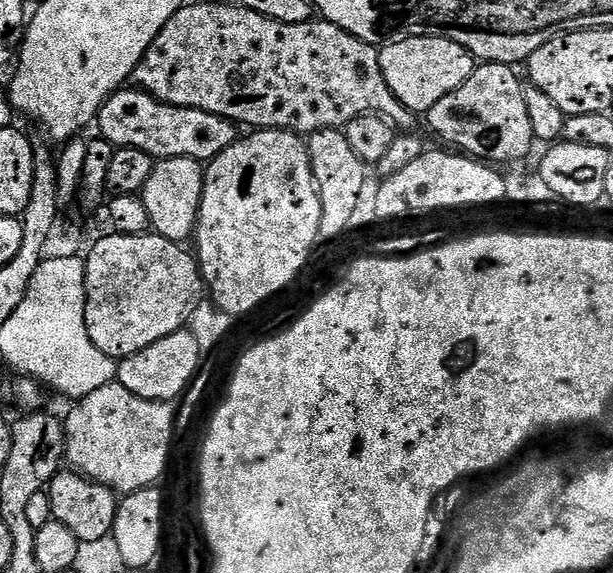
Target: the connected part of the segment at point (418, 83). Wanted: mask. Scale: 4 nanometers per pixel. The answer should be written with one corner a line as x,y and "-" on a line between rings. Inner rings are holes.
407,38
401,42
389,42
380,50
382,76
386,76
386,84
390,84
390,92
402,100
402,104
413,112
426,112
442,100
442,96
450,96
476,69
477,59
462,44
454,44
454,40
445,38

